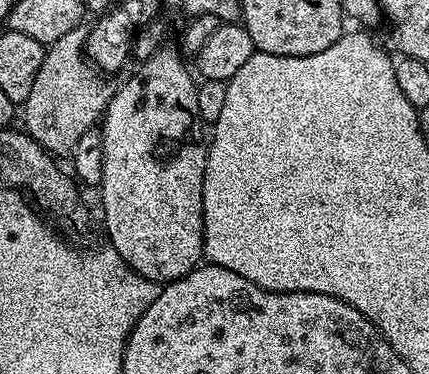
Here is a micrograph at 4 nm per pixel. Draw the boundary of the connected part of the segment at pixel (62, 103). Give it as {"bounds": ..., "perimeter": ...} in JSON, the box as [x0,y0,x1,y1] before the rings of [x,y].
{"bounds":[23,25,115,156],"perimeter":[[[86,25],[78,26],[55,42],[43,54],[42,66],[34,77],[29,96],[23,103],[23,124],[26,133],[55,156],[68,155],[75,149],[77,140],[94,126],[106,113],[115,91],[114,84],[105,80],[88,60],[84,51],[89,34]]]}

